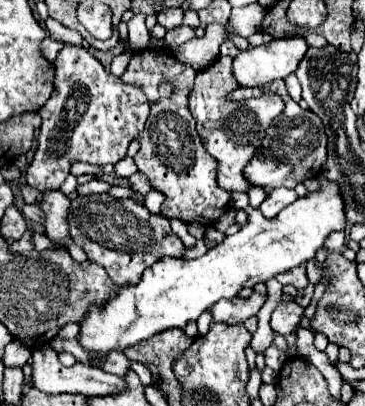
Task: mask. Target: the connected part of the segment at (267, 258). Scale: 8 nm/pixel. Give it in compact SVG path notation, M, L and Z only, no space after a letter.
M323 175L317 177L321 189L307 193L305 197L295 199L287 209L283 209L277 217L267 219L263 213L249 205L249 197L243 193L231 193L231 205L243 209L249 215L247 225L241 227L239 233L225 237L219 245L209 249L205 255L185 261L185 259L159 259L159 263L153 263L143 273L141 281L137 285L121 285L117 287L117 293L107 299L103 305L91 305L87 309L87 315L83 317L83 323L79 323L79 343L85 351L95 353L97 361L105 361L111 351L123 353L127 347L133 347L145 339L151 339L153 335L173 329L173 327L185 327L189 321L197 321L197 317L211 309L219 299L233 299L243 287L255 287L257 283L265 283L273 279L277 273L285 273L297 265L305 265L315 257L315 251L323 247L323 241L333 231L345 231L347 219L345 219L345 201L339 191L339 183L323 179Z

